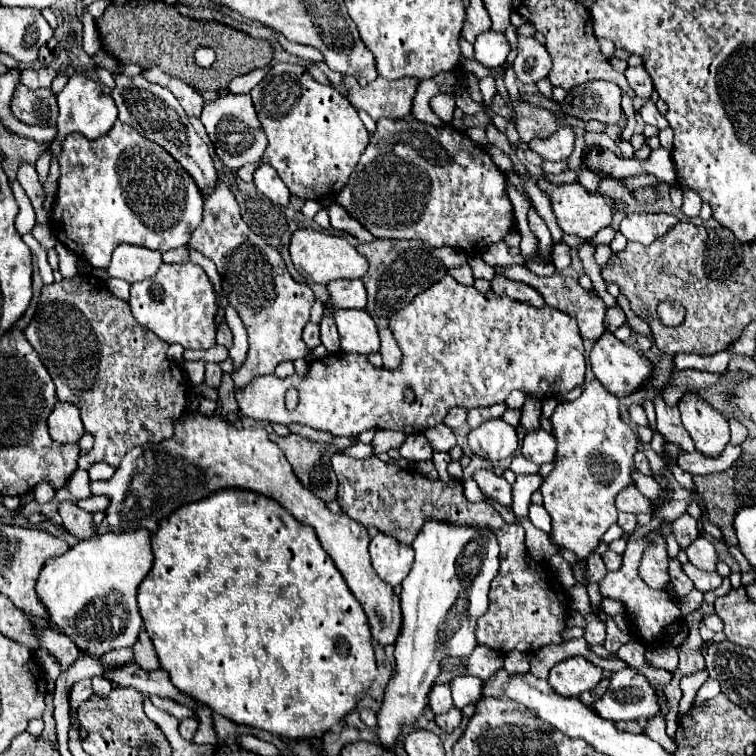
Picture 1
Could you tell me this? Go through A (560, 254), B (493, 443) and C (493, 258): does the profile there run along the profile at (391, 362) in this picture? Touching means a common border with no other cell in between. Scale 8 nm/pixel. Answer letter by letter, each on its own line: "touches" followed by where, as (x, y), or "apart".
A: apart
B: apart
C: apart

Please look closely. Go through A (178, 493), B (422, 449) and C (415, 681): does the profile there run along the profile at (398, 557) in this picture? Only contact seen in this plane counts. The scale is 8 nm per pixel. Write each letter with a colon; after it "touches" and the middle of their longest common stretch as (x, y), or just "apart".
A: touches (373, 567)
B: apart
C: touches (412, 563)

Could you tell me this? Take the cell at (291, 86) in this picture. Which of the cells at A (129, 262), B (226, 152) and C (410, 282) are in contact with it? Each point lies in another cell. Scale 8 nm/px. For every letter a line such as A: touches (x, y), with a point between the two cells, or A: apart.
A: apart
B: touches (260, 124)
C: apart

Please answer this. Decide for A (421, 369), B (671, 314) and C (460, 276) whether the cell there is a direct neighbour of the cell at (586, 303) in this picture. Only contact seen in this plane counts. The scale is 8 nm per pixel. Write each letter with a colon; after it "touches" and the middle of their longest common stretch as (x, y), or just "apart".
A: touches (567, 315)
B: apart
C: apart

